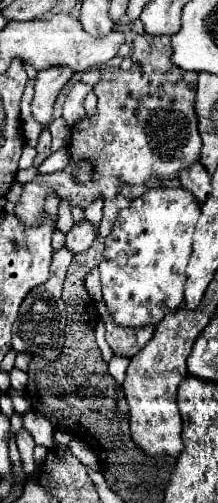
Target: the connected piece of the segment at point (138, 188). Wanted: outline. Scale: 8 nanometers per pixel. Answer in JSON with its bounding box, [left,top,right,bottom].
[16,33,202,237]

